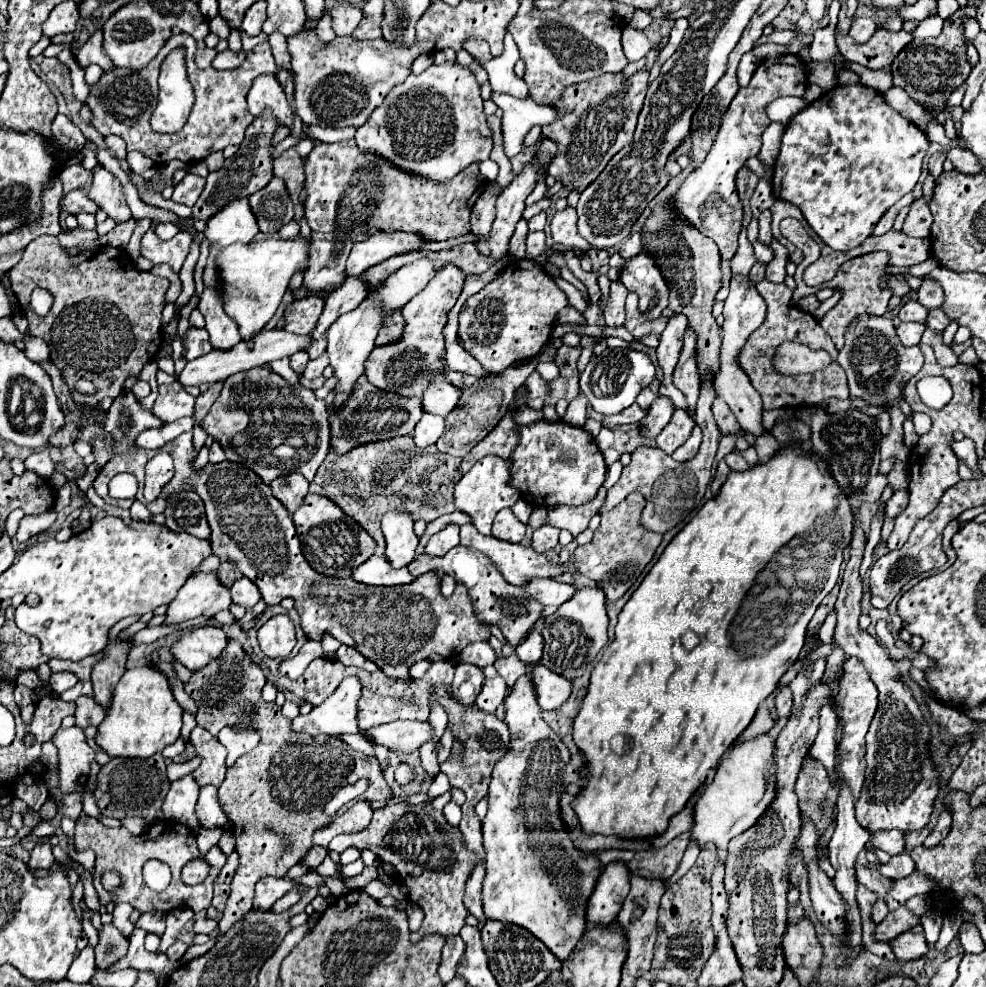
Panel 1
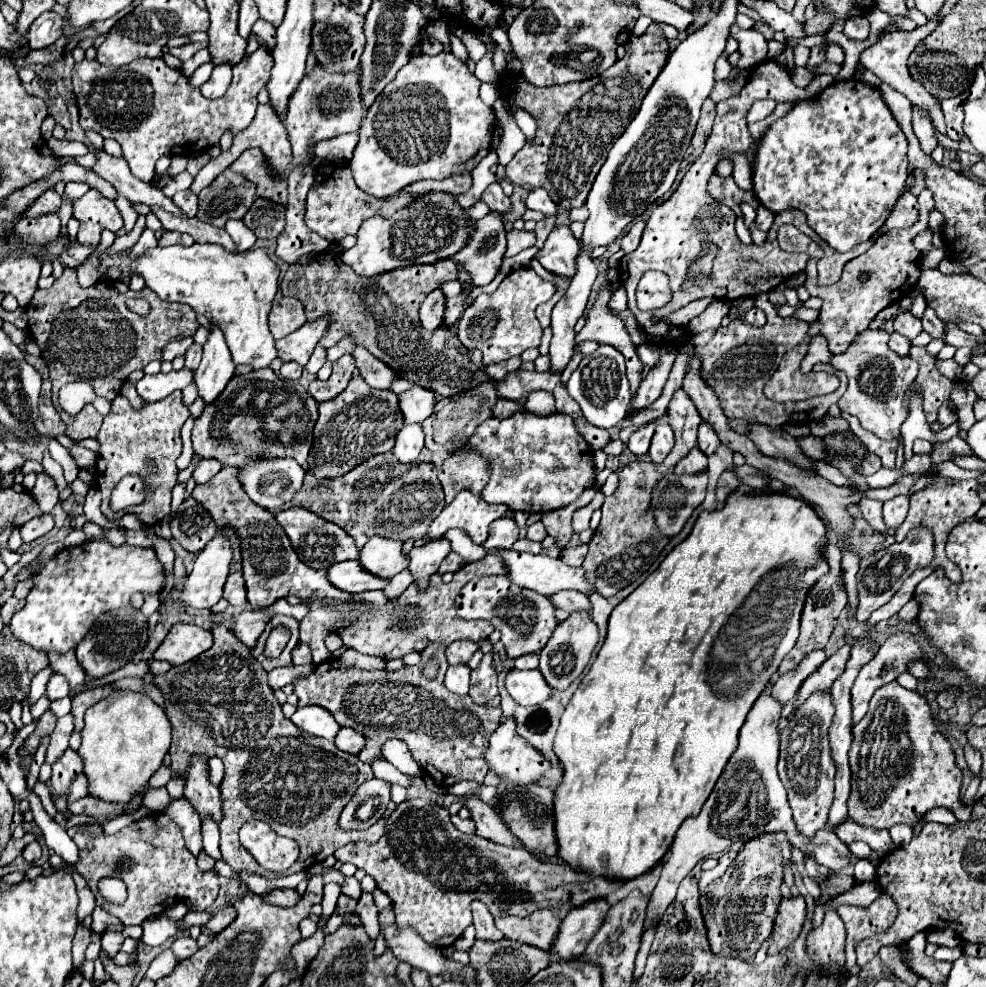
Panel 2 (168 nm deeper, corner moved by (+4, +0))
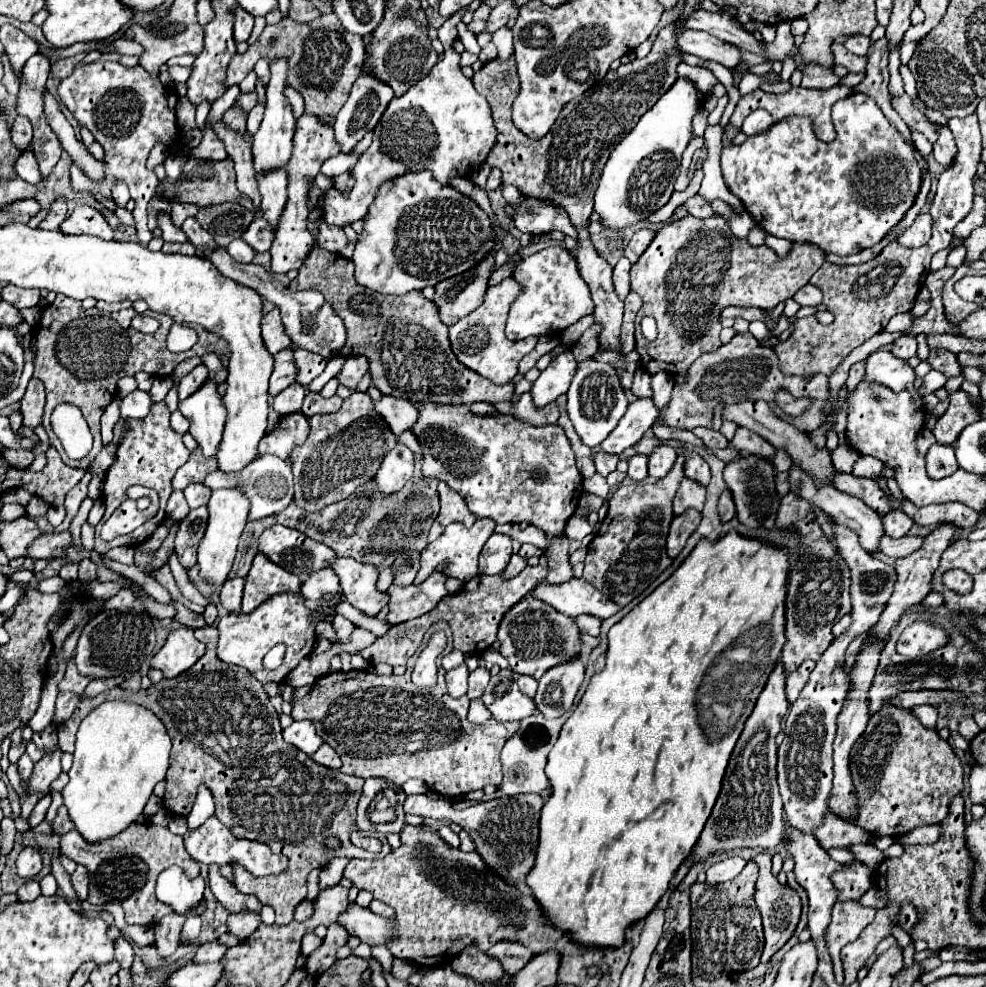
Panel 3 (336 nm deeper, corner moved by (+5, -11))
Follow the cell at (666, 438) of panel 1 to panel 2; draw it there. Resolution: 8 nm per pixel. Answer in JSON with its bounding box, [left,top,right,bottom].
[649,420,675,464]

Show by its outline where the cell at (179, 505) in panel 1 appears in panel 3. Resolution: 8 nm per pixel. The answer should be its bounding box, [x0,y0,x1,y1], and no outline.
[176,505,208,567]

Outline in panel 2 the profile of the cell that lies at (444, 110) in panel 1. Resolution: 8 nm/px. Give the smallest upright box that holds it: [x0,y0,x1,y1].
[349,52,495,198]

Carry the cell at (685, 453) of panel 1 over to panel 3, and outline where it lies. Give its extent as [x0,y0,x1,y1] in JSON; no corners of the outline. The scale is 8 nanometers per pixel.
[674,477,706,515]

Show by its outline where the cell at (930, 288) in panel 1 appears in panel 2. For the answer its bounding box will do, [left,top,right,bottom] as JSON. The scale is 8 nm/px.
[923,306,945,340]

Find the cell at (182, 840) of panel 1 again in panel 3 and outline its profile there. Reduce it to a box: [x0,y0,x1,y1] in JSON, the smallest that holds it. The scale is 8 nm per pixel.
[60,823,200,925]

